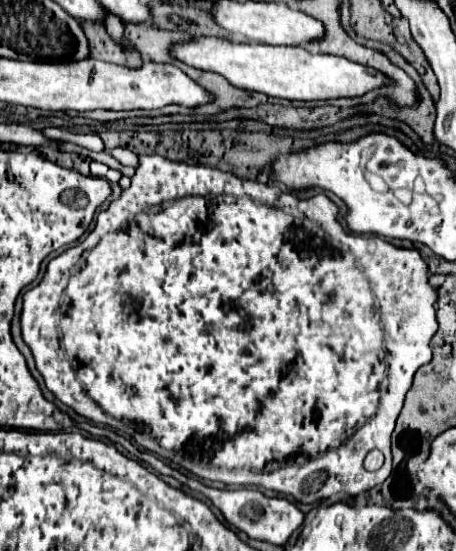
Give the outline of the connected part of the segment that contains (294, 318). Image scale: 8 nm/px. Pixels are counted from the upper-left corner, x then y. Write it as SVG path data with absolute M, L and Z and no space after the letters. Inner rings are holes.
M139 155L139 165L135 169L135 175L131 177L131 187L125 189L119 199L111 201L109 207L97 215L95 229L81 243L69 247L65 253L61 253L59 257L51 259L51 267L47 267L41 283L37 287L29 289L23 295L21 333L23 333L23 341L27 343L27 347L31 349L33 357L35 357L37 371L45 379L45 387L61 403L65 403L67 407L71 407L77 415L83 415L85 419L89 419L93 423L103 423L103 425L113 427L115 431L121 431L121 433L131 435L135 439L135 443L141 445L143 449L147 449L147 451L151 451L155 455L161 455L165 459L167 459L167 455L173 455L173 459L177 459L177 455L181 455L181 459L185 459L185 467L189 467L189 471L193 471L193 475L197 475L201 479L209 479L209 481L217 481L217 483L225 483L225 485L257 485L257 487L265 487L265 489L277 491L277 493L289 495L289 497L293 497L299 503L315 503L315 501L321 501L321 499L329 499L331 495L341 493L341 491L347 493L347 495L351 495L351 497L357 497L357 495L363 495L363 493L371 491L373 487L381 485L389 477L389 473L391 473L391 433L395 429L395 421L399 417L399 411L403 407L405 393L411 387L411 381L413 381L415 371L421 365L425 365L425 363L431 361L431 347L429 347L429 343L431 343L431 337L437 331L437 317L435 317L435 307L433 307L435 301L437 301L437 291L429 283L427 263L425 263L425 259L421 257L421 253L417 249L395 247L393 243L387 242L384 238L377 235L353 235L347 233L341 227L341 223L337 221L337 215L339 215L339 207L327 195L323 195L323 193L319 193L315 197L309 197L309 199L301 199L301 197L297 197L293 193L287 193L287 191L277 189L275 185L265 185L265 183L257 183L257 181L251 181L251 179L241 179L235 173L229 173L229 171L219 171L219 169L211 169L211 167L205 167L205 165L189 165L185 161L171 161L167 157L157 157L157 155ZM57 307L59 307L59 319L55 317ZM113 371L121 371L121 379ZM377 383L387 383L385 395L381 395L381 407L377 407ZM371 449L379 449L385 455L383 467L377 469L377 471L373 471L373 473L371 471L365 471L365 467L363 467L363 459L365 459L365 455Z

